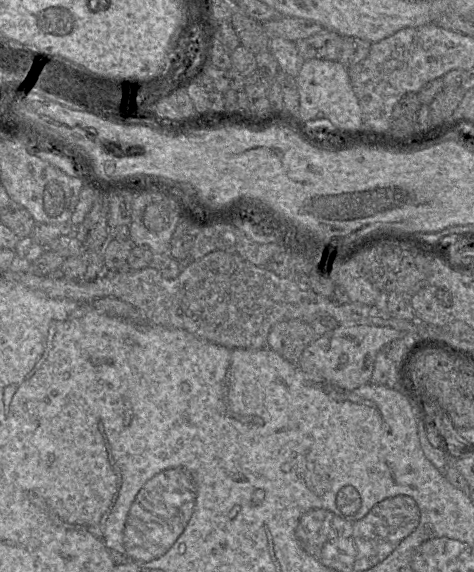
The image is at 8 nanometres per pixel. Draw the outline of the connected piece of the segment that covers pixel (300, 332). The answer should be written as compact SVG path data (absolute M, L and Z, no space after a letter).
M291 319L276 323L267 337L267 347L292 364L298 365L304 349L315 340L310 323Z

